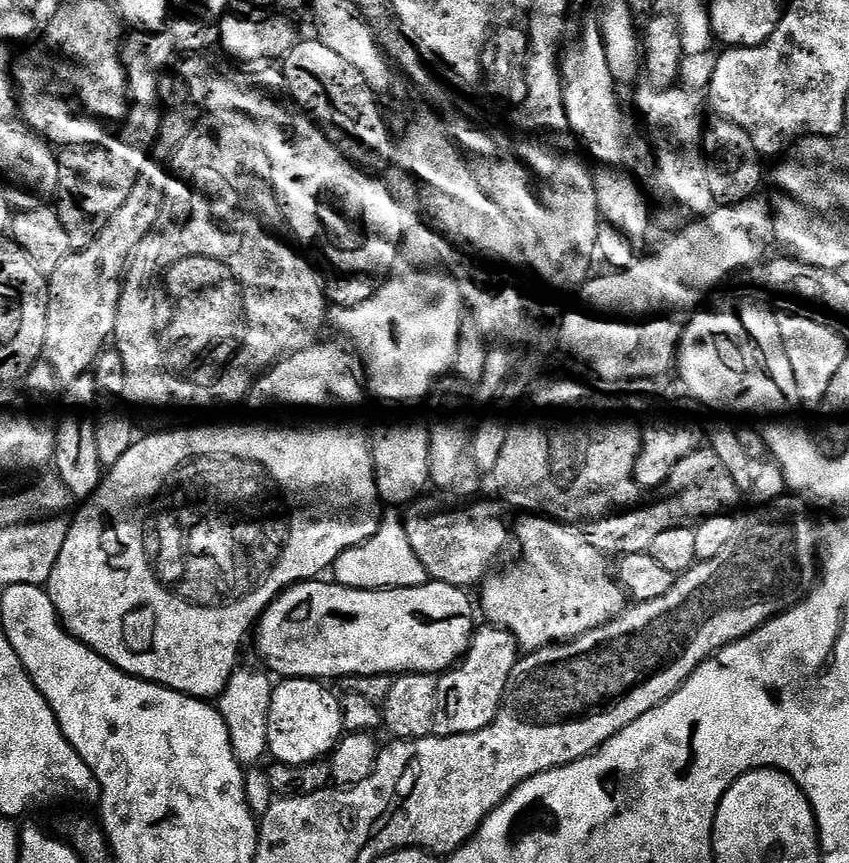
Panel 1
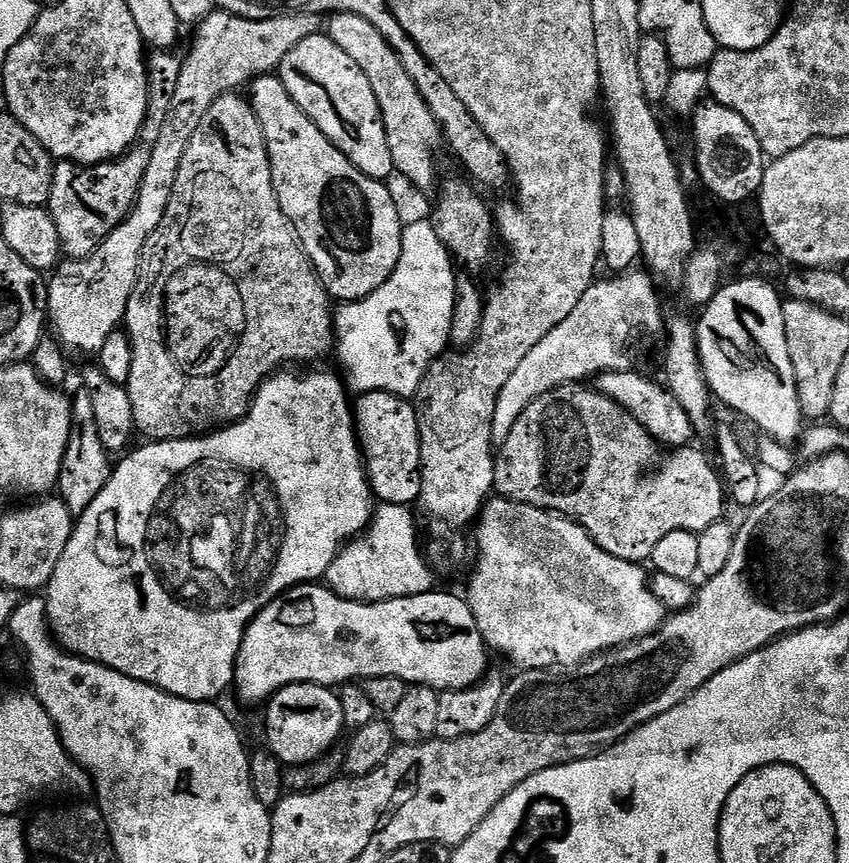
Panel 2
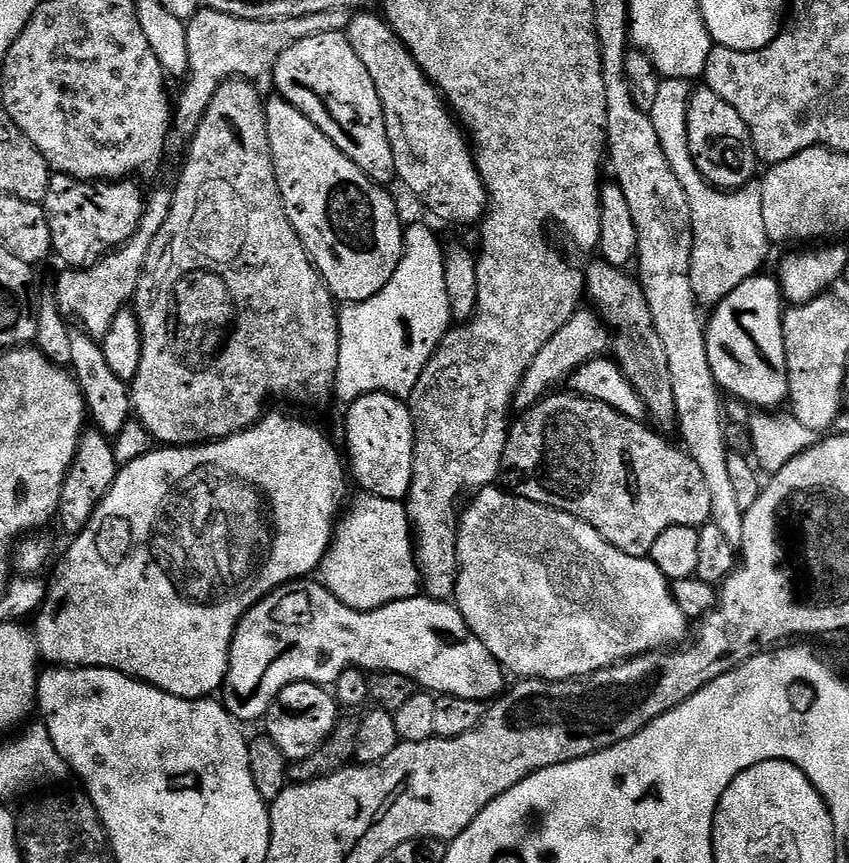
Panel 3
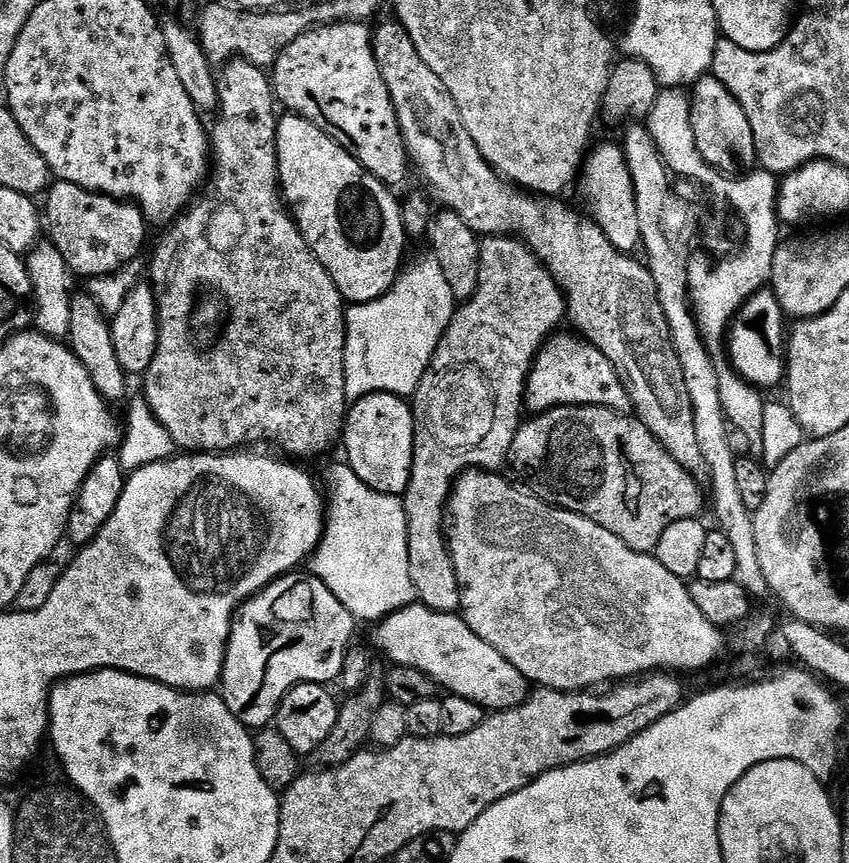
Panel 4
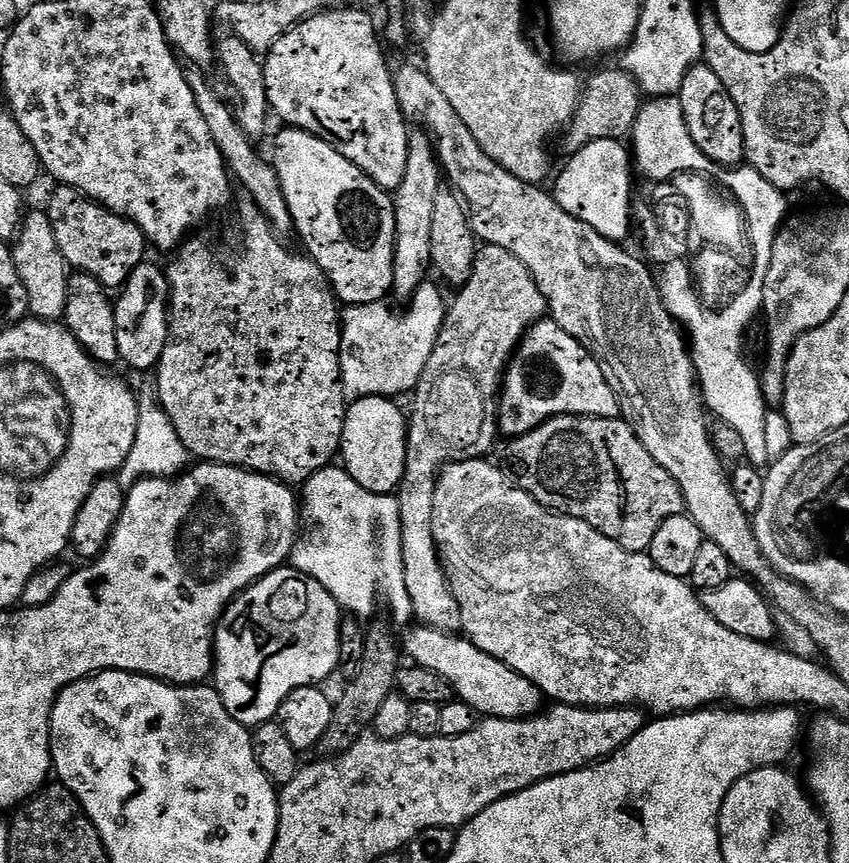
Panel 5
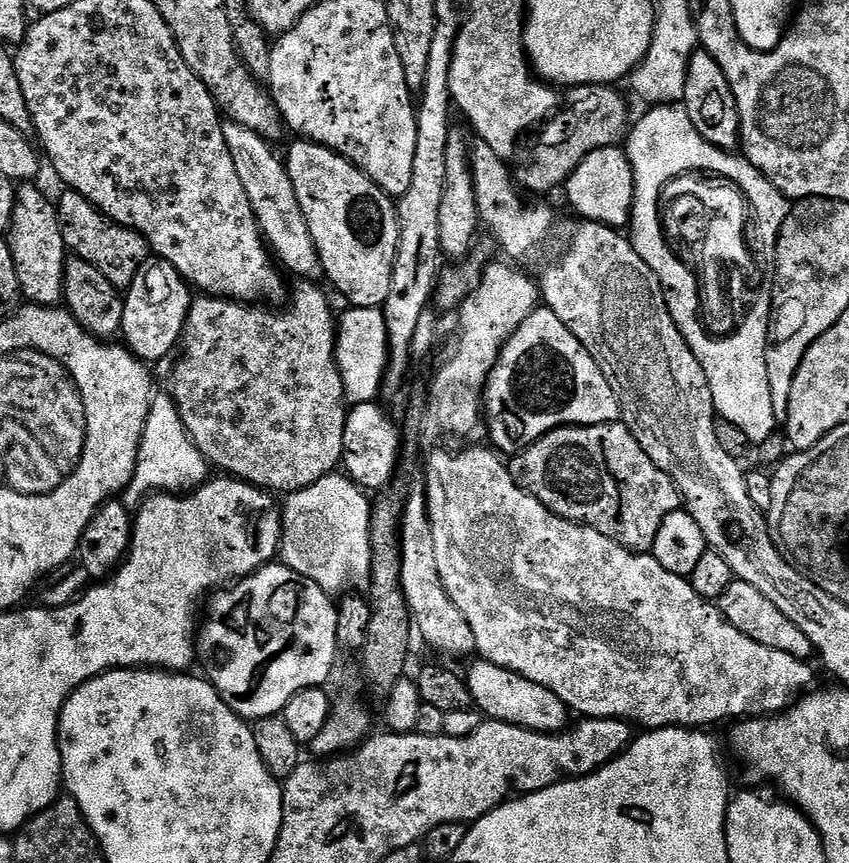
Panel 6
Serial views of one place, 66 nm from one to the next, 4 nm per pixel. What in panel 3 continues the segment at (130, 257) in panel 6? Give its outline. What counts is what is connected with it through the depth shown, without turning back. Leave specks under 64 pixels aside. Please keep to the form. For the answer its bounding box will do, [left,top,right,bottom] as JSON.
[44,172,146,269]

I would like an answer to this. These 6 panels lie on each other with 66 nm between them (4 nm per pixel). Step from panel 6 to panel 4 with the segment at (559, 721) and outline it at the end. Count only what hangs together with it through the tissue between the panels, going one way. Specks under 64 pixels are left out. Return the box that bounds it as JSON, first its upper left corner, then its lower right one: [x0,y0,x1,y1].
[375,602,530,713]

